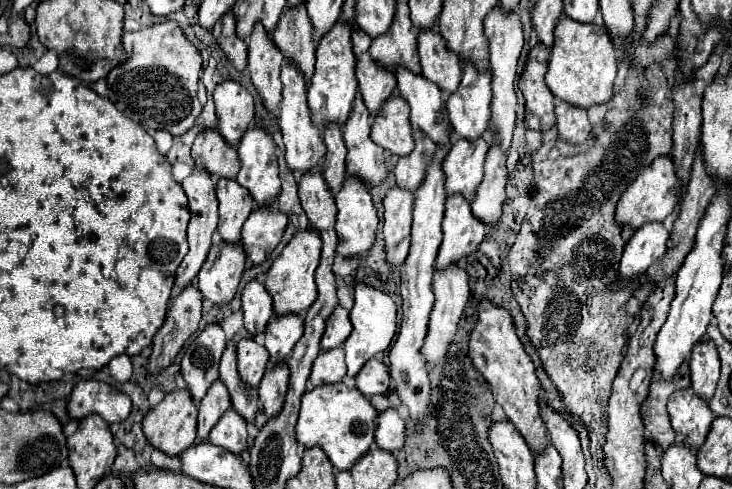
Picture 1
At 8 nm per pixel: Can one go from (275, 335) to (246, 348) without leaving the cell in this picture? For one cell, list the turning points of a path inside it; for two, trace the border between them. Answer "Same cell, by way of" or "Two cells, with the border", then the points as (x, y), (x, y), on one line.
Two cells, with the border (264, 345), (265, 349), (267, 349), (270, 355), (268, 363), (266, 364), (266, 370)

